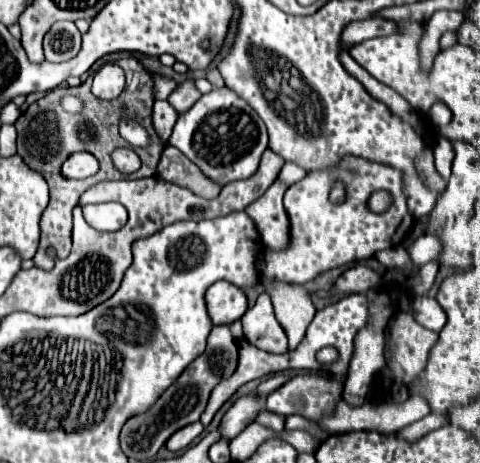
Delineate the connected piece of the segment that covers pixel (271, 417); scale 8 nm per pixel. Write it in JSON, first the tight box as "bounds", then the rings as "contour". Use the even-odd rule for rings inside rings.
{"bounds":[257,410,285,430],"contour":[[[263,410],[257,416],[257,422],[263,424],[263,426],[267,426],[267,428],[273,428],[273,430],[283,430],[285,428],[285,416],[275,414],[275,412],[269,412],[269,410]]]}

